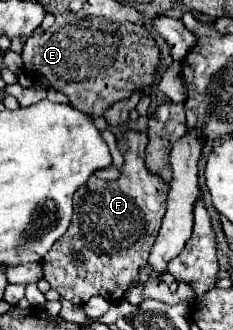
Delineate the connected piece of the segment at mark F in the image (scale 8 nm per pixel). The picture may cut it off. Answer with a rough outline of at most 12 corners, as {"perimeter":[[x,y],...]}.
{"perimeter":[[146,132],[116,136],[120,178],[76,190],[42,260],[78,306],[122,300],[146,264],[170,188]]}

